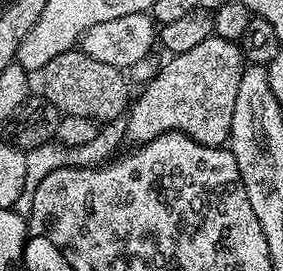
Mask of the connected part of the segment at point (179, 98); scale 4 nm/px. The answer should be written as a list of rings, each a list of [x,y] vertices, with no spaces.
[[[216,37],[202,41],[187,53],[166,58],[161,72],[145,87],[141,96],[132,100],[127,112],[125,135],[133,145],[149,143],[164,131],[178,131],[191,137],[196,143],[208,147],[225,147],[231,134],[231,117],[235,113],[235,97],[239,93],[239,81],[243,77],[247,60],[238,44]]]

